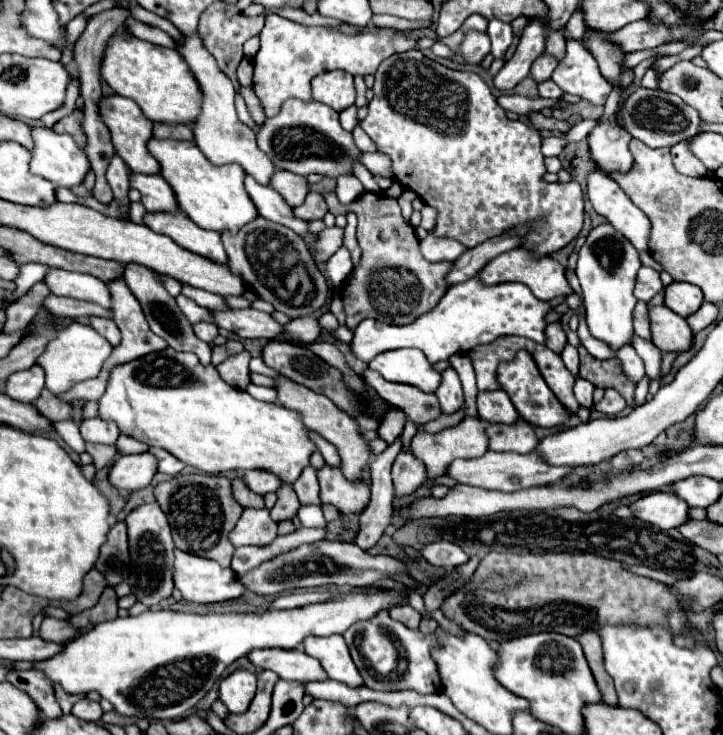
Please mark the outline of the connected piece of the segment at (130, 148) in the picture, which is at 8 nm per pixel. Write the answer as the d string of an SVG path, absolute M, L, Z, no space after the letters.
M111 95L111 97L101 97L99 105L99 115L107 129L111 131L115 153L129 165L131 171L137 173L159 173L159 163L153 159L153 155L147 151L147 141L153 137L151 135L151 121L143 115L143 111L127 97L121 95Z

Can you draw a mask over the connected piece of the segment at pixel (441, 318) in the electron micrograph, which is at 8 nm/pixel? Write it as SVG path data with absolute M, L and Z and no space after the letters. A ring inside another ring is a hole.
M473 277L447 289L443 299L433 307L433 311L427 311L409 325L387 325L377 319L361 321L353 331L355 337L351 343L351 351L361 361L369 363L383 351L417 347L425 353L429 363L439 363L449 359L453 353L471 351L477 345L491 343L501 335L523 335L537 343L545 343L545 317L551 309L553 307L549 301L537 299L529 291L529 287L521 283L499 283L487 287L477 277Z

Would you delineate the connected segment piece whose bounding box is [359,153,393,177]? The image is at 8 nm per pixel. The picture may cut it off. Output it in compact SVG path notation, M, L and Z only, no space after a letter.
M361 153L359 159L371 173L377 173L377 175L383 175L383 177L393 177L393 175L389 175L389 169L385 169L385 165L389 161L381 153Z

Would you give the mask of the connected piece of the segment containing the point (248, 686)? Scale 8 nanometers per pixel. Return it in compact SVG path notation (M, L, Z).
M237 669L235 673L231 673L221 681L219 699L225 703L229 713L239 715L249 709L249 703L255 697L255 689L257 689L255 681L257 681L255 675L245 669Z

